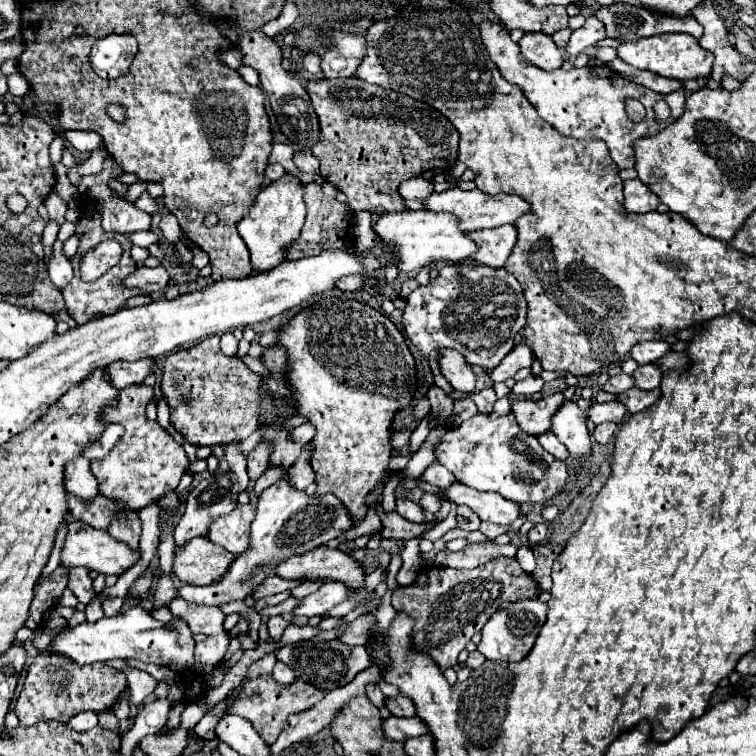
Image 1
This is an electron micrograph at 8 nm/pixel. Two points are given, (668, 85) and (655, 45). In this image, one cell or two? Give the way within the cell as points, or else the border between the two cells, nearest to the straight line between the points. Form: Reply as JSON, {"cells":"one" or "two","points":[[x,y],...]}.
{"cells":"two","points":[[617,57],[621,58],[626,64],[634,66],[634,68],[649,70],[666,78],[683,81]]}

